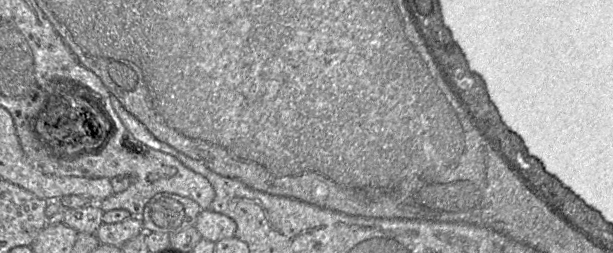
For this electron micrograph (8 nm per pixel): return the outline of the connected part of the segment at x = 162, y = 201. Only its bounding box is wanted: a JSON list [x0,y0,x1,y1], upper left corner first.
[140,192,201,234]

